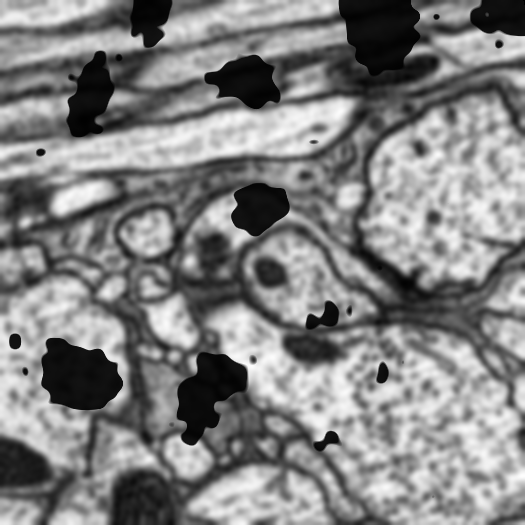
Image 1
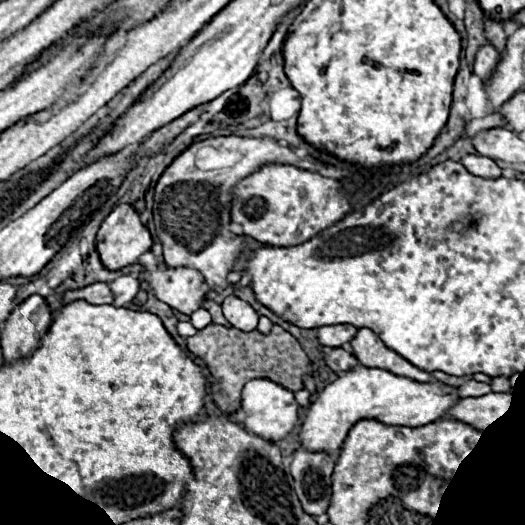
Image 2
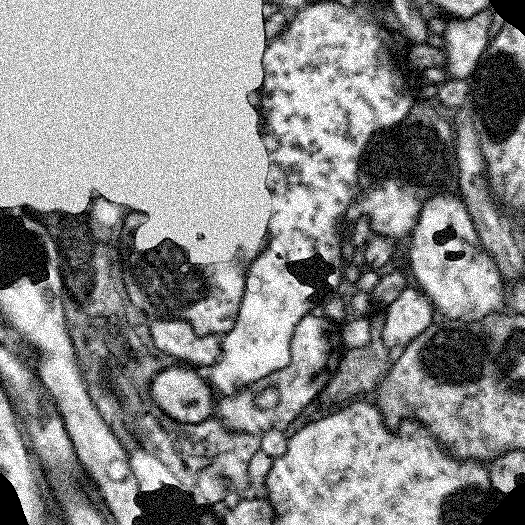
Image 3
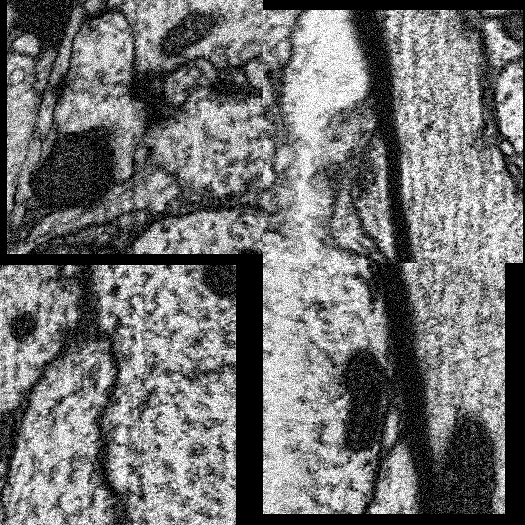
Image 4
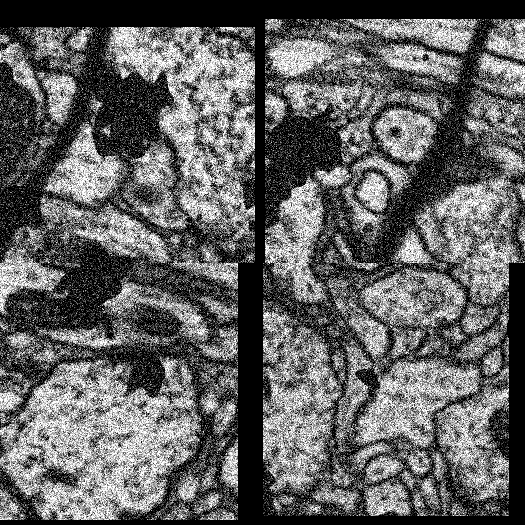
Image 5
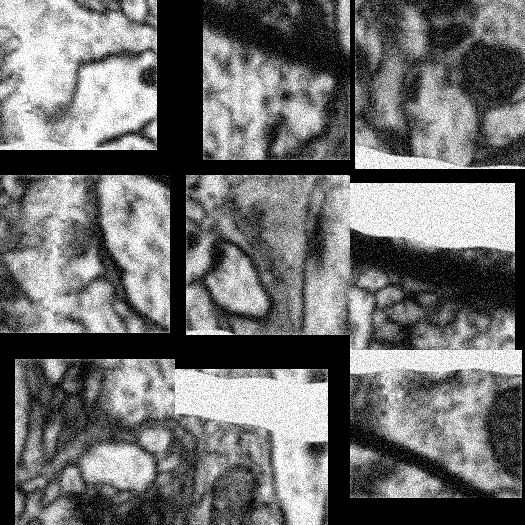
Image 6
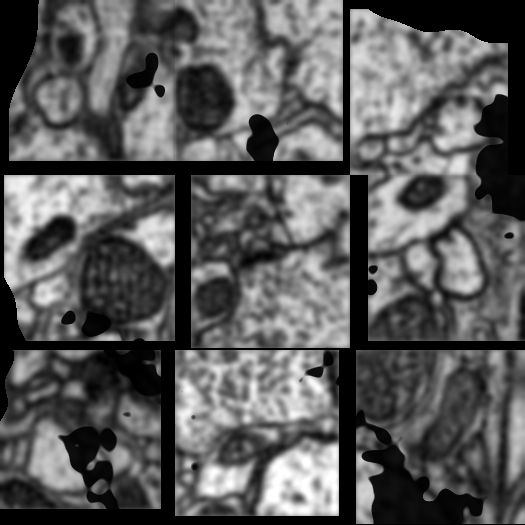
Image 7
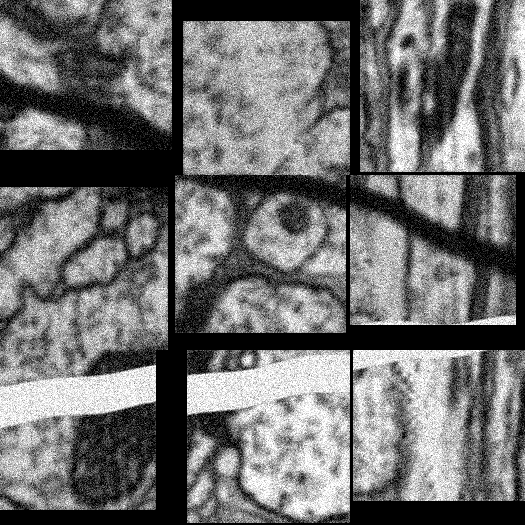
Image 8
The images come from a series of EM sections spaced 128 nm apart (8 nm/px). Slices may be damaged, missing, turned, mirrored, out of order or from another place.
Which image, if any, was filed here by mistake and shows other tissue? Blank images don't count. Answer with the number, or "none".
4

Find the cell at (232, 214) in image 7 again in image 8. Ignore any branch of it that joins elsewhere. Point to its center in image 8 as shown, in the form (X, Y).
(115, 216)

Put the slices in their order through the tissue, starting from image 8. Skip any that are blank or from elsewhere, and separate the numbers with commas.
8, 2, 1, 5, 3, 6, 7

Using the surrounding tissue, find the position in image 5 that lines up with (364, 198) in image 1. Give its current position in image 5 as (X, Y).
(8, 413)

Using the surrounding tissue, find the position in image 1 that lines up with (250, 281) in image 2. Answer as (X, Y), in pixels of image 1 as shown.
(232, 341)

